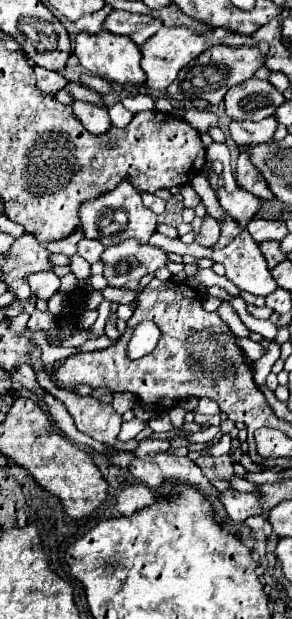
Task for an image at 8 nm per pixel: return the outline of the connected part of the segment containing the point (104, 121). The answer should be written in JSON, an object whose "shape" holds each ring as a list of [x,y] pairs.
{"shape":[[[73,100],[73,112],[75,116],[83,122],[83,126],[93,132],[93,134],[103,134],[111,128],[111,120],[109,120],[109,108],[107,106],[97,106],[97,104],[89,104],[89,102],[81,102],[81,100]]]}

